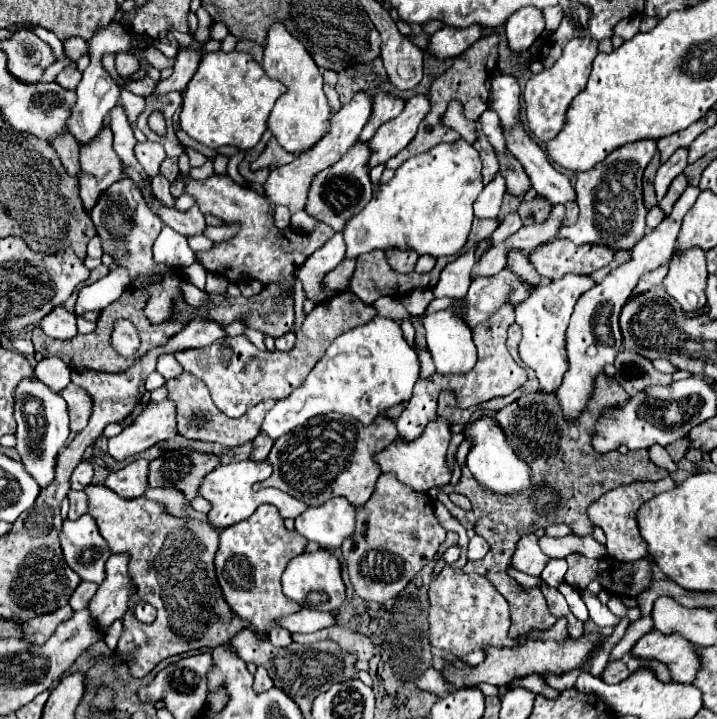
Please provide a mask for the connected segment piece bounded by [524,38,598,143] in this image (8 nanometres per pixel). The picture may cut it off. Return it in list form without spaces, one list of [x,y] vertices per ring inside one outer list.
[[[574,38],[564,46],[564,54],[556,60],[552,68],[542,70],[540,74],[532,74],[524,88],[524,104],[526,104],[526,120],[528,128],[535,138],[545,138],[545,143],[557,136],[566,124],[566,110],[576,94],[586,88],[592,60],[598,54],[598,42],[592,38]]]

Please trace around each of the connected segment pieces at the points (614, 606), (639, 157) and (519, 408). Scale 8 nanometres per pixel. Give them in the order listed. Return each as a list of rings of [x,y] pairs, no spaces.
[[[615,595],[611,596],[607,606],[613,614],[620,618],[627,617],[631,622],[634,622],[641,617],[641,615],[637,615],[637,607],[626,608],[619,597]]]
[[[640,140],[616,148],[588,172],[578,172],[574,188],[580,216],[574,226],[562,226],[558,238],[568,238],[574,244],[604,244],[614,252],[632,248],[644,236],[646,228],[648,210],[642,204],[642,172],[654,154],[656,140]]]
[[[598,374],[594,380],[592,396],[584,408],[584,412],[568,420],[564,418],[556,392],[534,392],[524,394],[512,404],[504,406],[496,414],[496,422],[502,428],[508,444],[514,448],[514,452],[526,460],[530,466],[530,488],[522,492],[512,494],[496,494],[488,488],[482,488],[478,480],[470,474],[466,466],[462,466],[462,478],[458,486],[454,486],[456,492],[464,494],[472,502],[472,510],[464,512],[462,508],[454,506],[446,494],[440,494],[438,500],[448,508],[448,512],[460,520],[460,524],[466,530],[474,530],[478,536],[486,538],[492,546],[492,550],[478,562],[466,562],[464,572],[476,572],[486,576],[496,589],[506,597],[510,604],[510,638],[526,636],[530,630],[548,630],[556,624],[552,614],[548,612],[546,600],[538,586],[526,588],[518,584],[510,574],[508,566],[512,566],[512,554],[516,542],[538,528],[548,528],[556,522],[566,522],[566,514],[570,514],[570,526],[576,536],[588,536],[592,534],[594,526],[588,524],[588,518],[584,516],[584,508],[598,500],[602,494],[624,486],[632,482],[648,482],[648,480],[660,480],[666,478],[668,472],[664,468],[654,466],[648,460],[646,450],[626,452],[606,452],[604,456],[592,456],[588,452],[588,432],[592,432],[592,424],[596,424],[600,416],[600,408],[608,408],[608,404],[624,404],[628,400],[626,390],[606,374]]]

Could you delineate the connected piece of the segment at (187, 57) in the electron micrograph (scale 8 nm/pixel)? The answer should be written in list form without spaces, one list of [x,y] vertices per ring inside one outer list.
[[[180,48],[178,60],[174,62],[174,74],[172,74],[168,80],[162,80],[162,82],[156,86],[154,92],[156,92],[156,94],[160,94],[160,92],[172,92],[172,90],[182,92],[182,90],[186,88],[186,84],[192,80],[194,72],[198,70],[200,58],[202,58],[202,52],[200,52],[200,50]]]

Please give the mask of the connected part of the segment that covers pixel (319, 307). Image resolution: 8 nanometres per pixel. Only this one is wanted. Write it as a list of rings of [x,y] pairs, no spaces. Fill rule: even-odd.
[[[342,292],[316,304],[314,310],[306,314],[302,328],[296,334],[296,346],[290,352],[258,350],[246,336],[234,336],[232,340],[228,340],[228,344],[210,344],[198,350],[194,348],[178,352],[176,360],[180,362],[184,372],[192,372],[210,388],[214,404],[226,416],[236,418],[242,416],[248,408],[256,406],[260,400],[266,398],[282,400],[290,396],[298,386],[302,386],[302,382],[316,366],[316,362],[324,356],[326,348],[334,342],[334,338],[338,338],[346,330],[370,322],[374,316],[376,316],[374,306],[356,300],[352,292]]]

